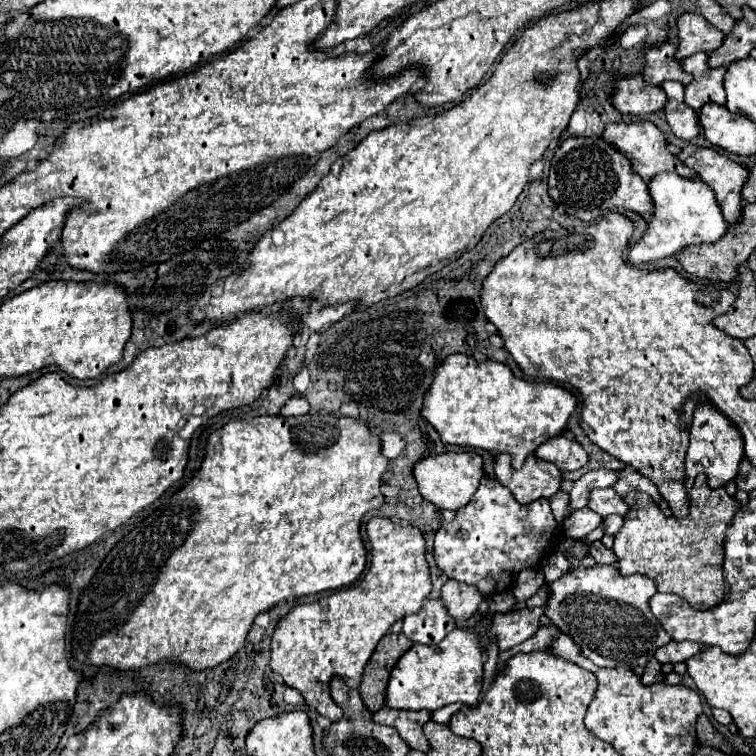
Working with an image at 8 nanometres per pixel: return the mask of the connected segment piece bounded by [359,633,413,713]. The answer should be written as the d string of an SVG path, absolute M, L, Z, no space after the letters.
M387 633L377 643L369 663L365 665L365 673L359 685L361 699L371 713L375 713L385 705L385 687L387 687L391 669L411 645L413 643L403 633Z

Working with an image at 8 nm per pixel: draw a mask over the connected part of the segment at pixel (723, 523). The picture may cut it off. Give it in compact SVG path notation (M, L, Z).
M697 485L691 491L691 505L689 515L675 519L665 517L659 507L655 507L653 499L647 493L631 491L625 495L625 503L629 505L629 511L625 515L625 523L621 531L613 537L613 553L617 555L617 569L621 575L641 573L655 581L657 591L661 593L675 593L681 599L685 599L693 609L711 609L713 605L721 603L725 597L725 577L721 569L721 557L723 557L723 539L725 529L733 521L733 513L739 509L739 503L733 501L731 495L727 495L725 489L709 489L709 485Z

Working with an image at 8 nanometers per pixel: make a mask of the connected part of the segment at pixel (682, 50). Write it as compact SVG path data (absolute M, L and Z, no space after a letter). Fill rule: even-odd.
M683 13L677 17L677 31L679 31L679 45L675 51L675 59L681 61L697 51L711 53L721 45L723 33L713 29L699 13Z

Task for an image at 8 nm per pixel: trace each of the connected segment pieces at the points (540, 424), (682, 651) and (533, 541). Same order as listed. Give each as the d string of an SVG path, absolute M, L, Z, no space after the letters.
M449 355L435 367L433 383L423 397L421 415L435 427L445 445L509 453L511 467L521 469L529 453L565 429L575 405L577 399L559 385L519 379L503 363Z
M669 641L667 645L663 645L663 647L659 647L655 651L655 659L659 663L681 663L681 661L693 657L699 651L701 651L701 645L697 645L697 643L675 643L675 641Z
M485 475L471 501L455 511L453 521L441 523L437 529L435 561L447 577L473 585L481 595L491 597L507 591L523 569L541 565L561 537L563 533L559 533L549 499L541 497L521 505L495 477Z

